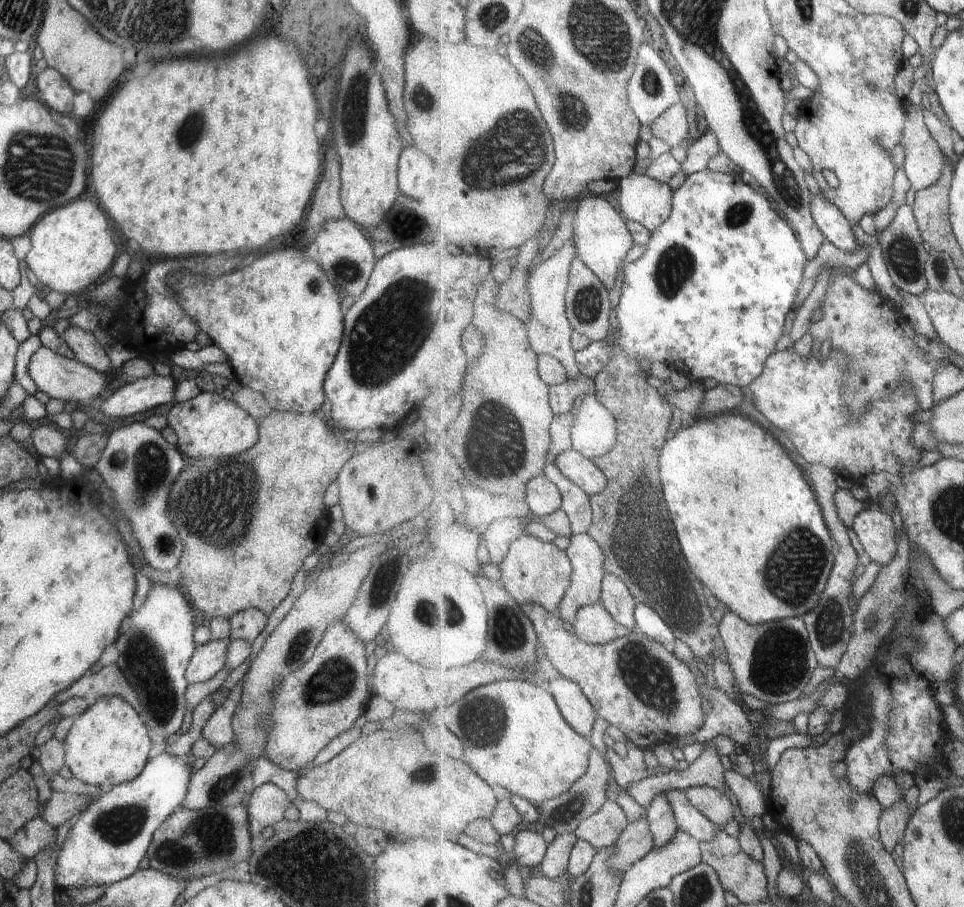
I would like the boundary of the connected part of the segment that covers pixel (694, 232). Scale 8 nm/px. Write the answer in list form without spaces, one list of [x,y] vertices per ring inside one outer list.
[[[708,168],[698,174],[691,174],[691,176],[686,177],[682,185],[674,192],[674,211],[671,214],[670,220],[667,220],[667,223],[663,224],[658,231],[655,231],[652,234],[651,242],[640,259],[636,260],[634,263],[624,265],[623,281],[620,287],[621,295],[617,307],[618,335],[612,335],[610,338],[617,339],[621,346],[625,348],[625,352],[635,355],[639,360],[646,358],[650,363],[665,362],[672,366],[673,369],[683,369],[685,373],[690,376],[690,379],[702,382],[707,380],[707,378],[711,378],[715,380],[718,385],[732,385],[739,388],[745,388],[745,386],[750,387],[751,384],[755,383],[755,380],[759,379],[759,376],[763,375],[767,360],[774,355],[776,352],[775,348],[777,348],[777,342],[784,336],[785,320],[787,320],[787,314],[793,311],[793,305],[796,304],[795,300],[798,299],[799,288],[802,288],[808,263],[809,258],[805,256],[805,252],[803,251],[803,248],[801,248],[801,241],[798,238],[798,234],[793,232],[793,228],[789,226],[789,223],[787,221],[785,222],[785,220],[779,216],[779,212],[771,206],[771,199],[764,191],[761,190],[760,192],[757,192],[757,190],[753,190],[749,184],[745,184],[737,175],[721,174],[721,172],[713,172]]]

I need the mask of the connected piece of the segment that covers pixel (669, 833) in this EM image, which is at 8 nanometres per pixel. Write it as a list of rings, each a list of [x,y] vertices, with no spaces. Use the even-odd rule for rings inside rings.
[[[663,794],[657,796],[651,804],[651,808],[647,809],[647,813],[649,827],[655,838],[655,846],[661,848],[665,844],[669,844],[679,830],[669,800]]]

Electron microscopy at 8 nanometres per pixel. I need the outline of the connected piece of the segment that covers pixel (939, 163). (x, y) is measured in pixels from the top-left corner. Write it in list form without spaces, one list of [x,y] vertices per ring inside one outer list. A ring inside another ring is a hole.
[[[911,102],[907,105],[906,128],[903,130],[901,146],[905,150],[903,170],[915,192],[936,184],[943,173],[945,156],[925,124],[921,105]]]

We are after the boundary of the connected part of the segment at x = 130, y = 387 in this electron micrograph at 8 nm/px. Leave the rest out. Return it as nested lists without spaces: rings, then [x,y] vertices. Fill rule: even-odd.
[[[147,376],[133,379],[102,400],[99,414],[103,418],[123,418],[173,401],[175,380],[171,376]]]

